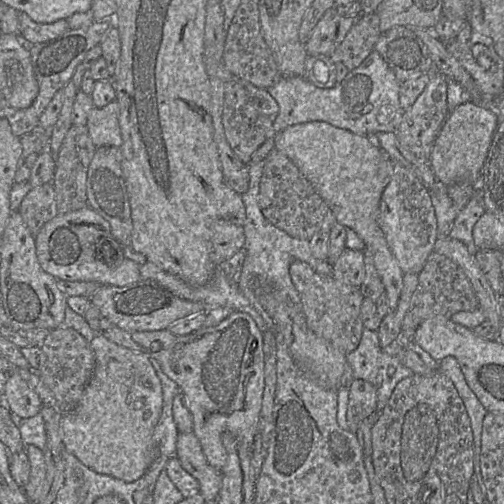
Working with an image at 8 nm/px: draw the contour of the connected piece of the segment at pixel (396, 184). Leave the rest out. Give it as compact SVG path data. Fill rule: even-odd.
M395 163L393 175L381 197L378 223L399 265L408 273L418 274L433 253L440 233L431 193L412 169Z

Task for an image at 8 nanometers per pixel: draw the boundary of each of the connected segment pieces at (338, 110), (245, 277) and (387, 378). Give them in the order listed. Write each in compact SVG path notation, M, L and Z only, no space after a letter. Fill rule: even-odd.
M372 51L361 65L348 72L335 87L318 88L304 76L292 76L282 78L267 90L279 105L279 113L273 124L275 134L290 126L313 121L327 122L358 135L395 133L405 113L400 104L400 82L376 51Z
M264 160L249 166L249 185L247 191L242 194L246 210L246 221L243 225L245 244L242 248L245 253L245 259L238 279L238 286L249 299L251 307L261 315L267 328L273 327L274 329L271 316L258 300L259 294L261 292L280 293L280 295L287 295L295 302L300 303L299 294L290 277L290 264L293 261L302 261L310 265L316 272L330 276L332 276L332 265L327 260L319 260L312 256L309 241L289 235L280 228L272 225L264 217L258 205L258 194L263 169Z
M364 329L358 347L346 354L346 360L350 369L352 380L364 380L377 388L377 405L381 410L390 398L395 386L404 378L413 374L413 371L401 363L399 356L404 350L414 351L409 344L411 339L399 337L388 347L383 348L380 343L378 331Z

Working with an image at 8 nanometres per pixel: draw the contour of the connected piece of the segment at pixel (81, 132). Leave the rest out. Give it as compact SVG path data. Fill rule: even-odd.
M73 124L65 134L56 153L50 152L55 160L55 172L51 184L55 191L58 215L87 207L87 172L97 146L93 143L86 125Z

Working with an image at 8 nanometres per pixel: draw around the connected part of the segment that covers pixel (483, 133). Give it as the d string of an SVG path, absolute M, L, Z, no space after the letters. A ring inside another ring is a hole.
M466 102L450 111L444 121L428 157L435 182L446 185L469 182L478 185L493 136L499 125L497 115L474 102Z

